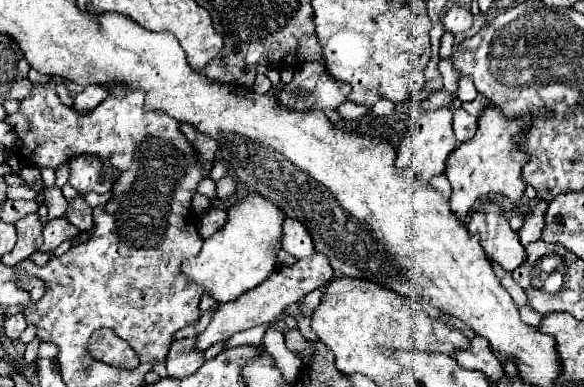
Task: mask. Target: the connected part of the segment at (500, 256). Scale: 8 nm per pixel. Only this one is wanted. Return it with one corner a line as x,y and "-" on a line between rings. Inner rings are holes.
486,204
476,210
468,222
468,230
480,238
488,260
494,260
506,272
514,272
526,260
526,250
520,244
518,234
510,228
500,206

